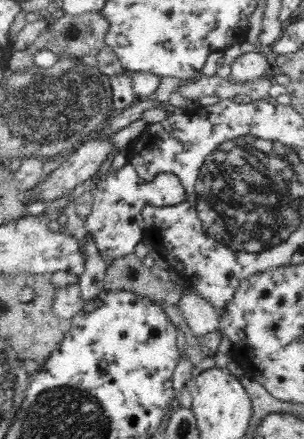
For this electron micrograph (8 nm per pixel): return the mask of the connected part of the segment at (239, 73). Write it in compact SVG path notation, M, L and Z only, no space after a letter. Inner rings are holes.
M247 52L240 55L230 65L230 81L233 84L247 84L268 76L271 63L272 56L269 53Z

